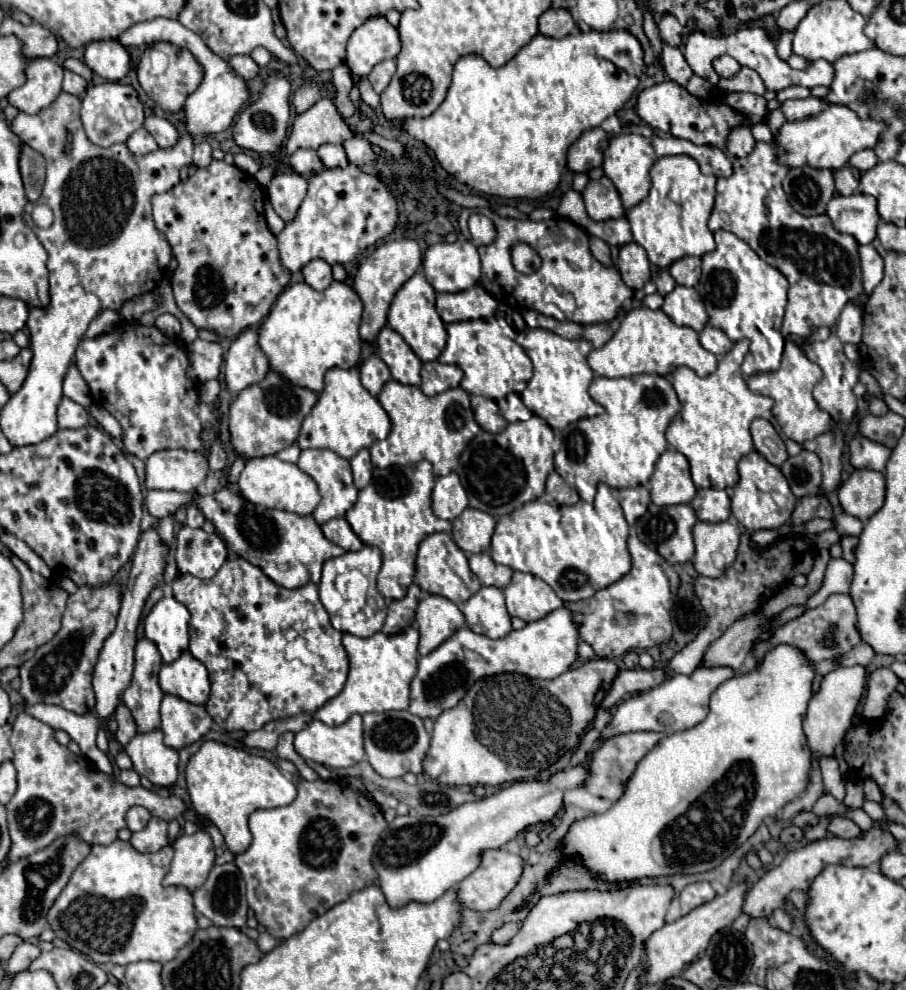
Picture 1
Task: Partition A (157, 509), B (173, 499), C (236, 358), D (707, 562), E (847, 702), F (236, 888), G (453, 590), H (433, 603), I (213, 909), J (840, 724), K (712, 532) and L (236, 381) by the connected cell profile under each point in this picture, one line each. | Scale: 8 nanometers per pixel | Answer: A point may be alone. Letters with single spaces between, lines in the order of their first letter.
A B
C L
D K
E J
F I
G
H

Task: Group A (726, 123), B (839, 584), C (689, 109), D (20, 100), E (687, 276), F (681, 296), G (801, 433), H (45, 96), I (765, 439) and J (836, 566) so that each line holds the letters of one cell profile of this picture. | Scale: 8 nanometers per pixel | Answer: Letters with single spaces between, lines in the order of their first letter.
A C
B J
D H
E
F
G
I

